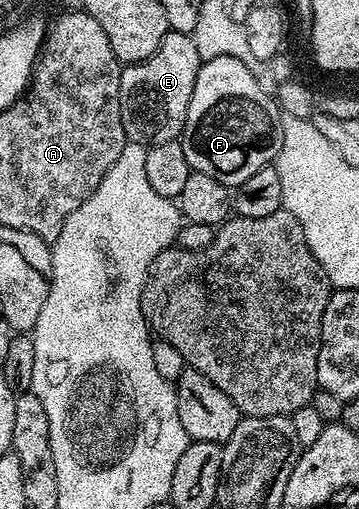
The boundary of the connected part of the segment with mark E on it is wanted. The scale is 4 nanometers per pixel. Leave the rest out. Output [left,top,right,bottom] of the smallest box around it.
[119,30,200,148]

